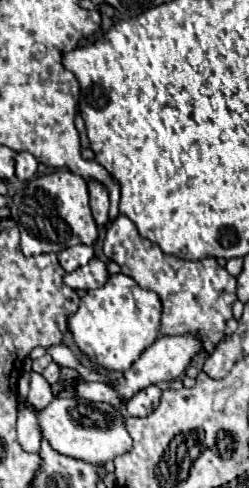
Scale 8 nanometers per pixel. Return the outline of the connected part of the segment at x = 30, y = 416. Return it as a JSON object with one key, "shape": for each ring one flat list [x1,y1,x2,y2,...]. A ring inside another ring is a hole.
{"shape":[[30,372,18,380,18,442,26,452,38,452,42,432,38,428,38,408,28,404]]}

